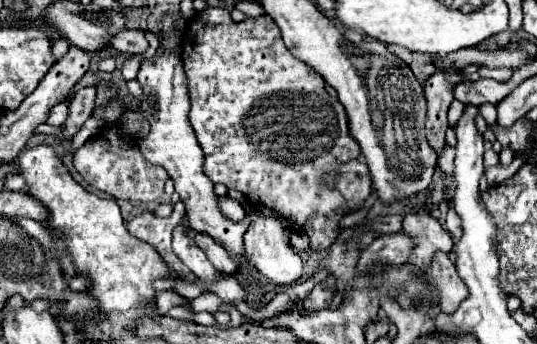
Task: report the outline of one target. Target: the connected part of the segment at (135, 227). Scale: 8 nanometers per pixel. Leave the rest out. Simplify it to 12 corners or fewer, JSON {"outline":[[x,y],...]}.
{"outline":[[186,208],[170,218],[146,212],[128,222],[128,232],[154,246],[172,272],[186,282],[196,276],[172,252],[172,230]]}

